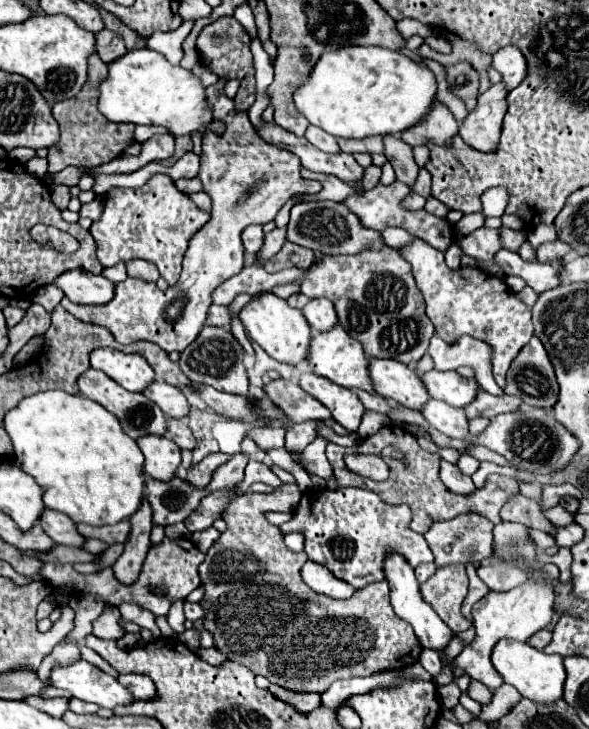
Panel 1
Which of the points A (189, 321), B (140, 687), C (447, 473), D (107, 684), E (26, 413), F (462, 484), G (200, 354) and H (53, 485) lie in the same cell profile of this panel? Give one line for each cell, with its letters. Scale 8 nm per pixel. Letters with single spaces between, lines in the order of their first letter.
A
B
C F
D
E H
G

